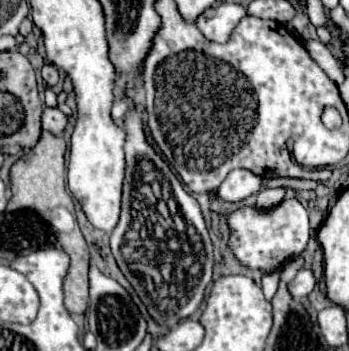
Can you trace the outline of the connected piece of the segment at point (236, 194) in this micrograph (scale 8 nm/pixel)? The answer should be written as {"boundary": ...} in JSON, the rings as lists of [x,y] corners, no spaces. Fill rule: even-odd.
{"boundary":[[[233,169],[227,175],[227,179],[221,183],[217,193],[223,201],[241,201],[253,193],[259,193],[259,189],[261,189],[259,175],[247,169]]]}

